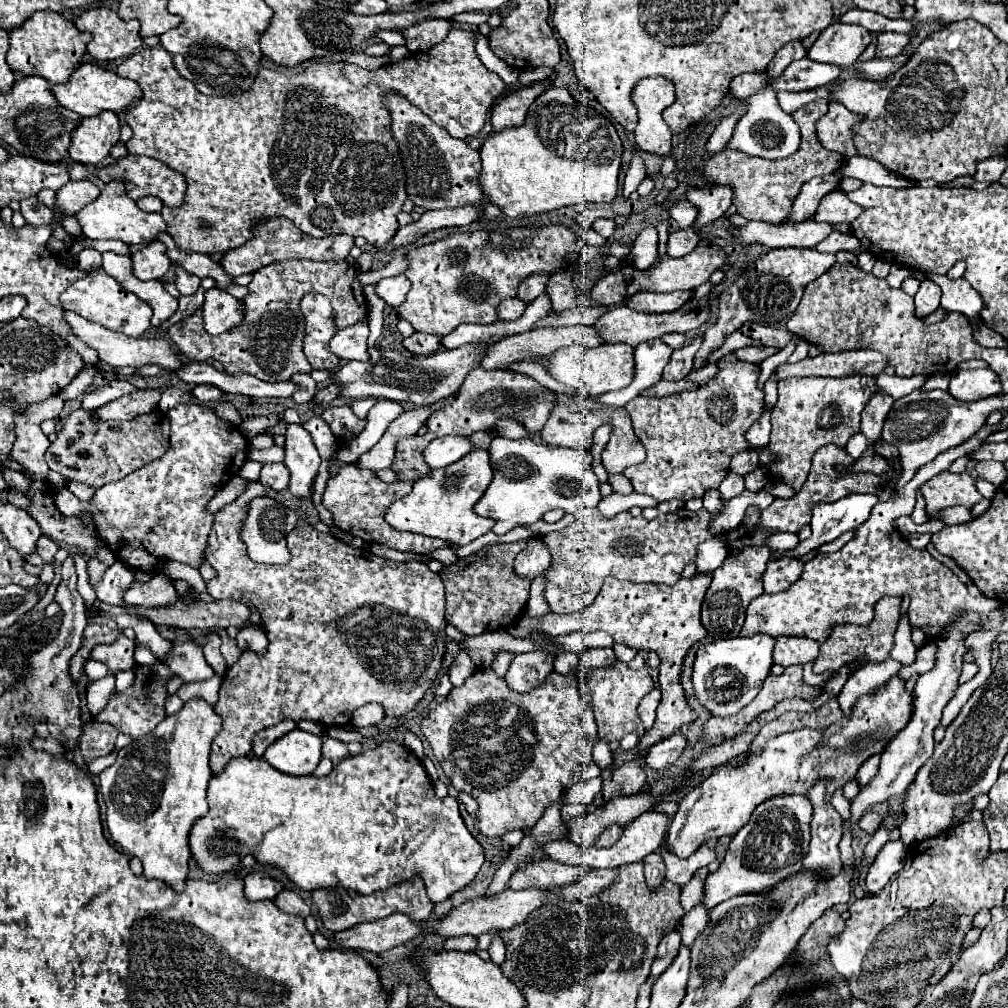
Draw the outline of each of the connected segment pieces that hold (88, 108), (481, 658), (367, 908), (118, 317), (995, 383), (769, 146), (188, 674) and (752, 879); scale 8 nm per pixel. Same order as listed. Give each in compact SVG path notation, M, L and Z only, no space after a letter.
M80 64L80 68L76 68L72 72L70 80L66 84L54 84L52 92L64 108L74 110L74 112L78 112L86 118L96 116L102 110L112 110L116 114L128 112L142 98L142 88L136 82L132 82L128 78L122 78L116 72L106 70L98 64Z
M504 630L484 632L480 636L464 636L462 646L468 650L472 662L478 668L490 668L490 664L494 660L494 654L498 650L510 650L514 654L542 650L542 644L534 644L530 638L512 638Z
M418 878L416 882L400 882L396 886L390 886L388 890L378 890L370 896L362 896L358 892L350 892L346 888L334 888L334 890L314 890L312 892L312 902L316 904L324 928L332 932L342 932L346 928L352 928L360 922L372 922L386 918L394 912L408 914L412 920L428 920L432 914L432 902L426 896L426 888L422 880Z
M90 270L90 274L78 282L74 282L66 292L60 296L62 308L80 314L90 322L98 322L108 330L122 332L130 338L140 338L150 328L152 308L142 302L136 294L126 292L114 278L110 278L104 270Z
M990 368L960 370L950 378L950 394L962 402L974 402L1000 394L998 374Z
M764 88L754 96L746 98L744 102L748 104L748 112L740 118L728 146L734 150L742 150L750 156L760 156L768 160L780 160L792 156L800 146L800 128L792 120L792 116L778 106L776 92L772 88Z
M186 634L176 636L172 644L174 644L174 650L170 652L166 664L176 676L180 676L184 682L196 682L196 680L206 680L214 676L214 670L208 666L202 654L202 648L190 642Z
M776 796L762 802L752 814L746 828L742 828L730 842L724 862L720 868L706 878L704 886L704 906L712 910L720 902L740 896L758 894L780 880L798 874L802 868L802 858L808 854L810 844L810 820L812 804L806 796Z

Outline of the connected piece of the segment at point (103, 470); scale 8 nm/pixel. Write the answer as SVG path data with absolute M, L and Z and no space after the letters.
M80 408L70 414L62 432L46 450L46 464L50 470L60 472L66 480L76 480L100 488L108 482L128 476L150 460L162 456L170 446L168 432L168 418L160 410L136 416L128 422L100 422L94 418L92 410Z

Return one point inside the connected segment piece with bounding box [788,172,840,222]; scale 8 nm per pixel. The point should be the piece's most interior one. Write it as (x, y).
(805, 205)

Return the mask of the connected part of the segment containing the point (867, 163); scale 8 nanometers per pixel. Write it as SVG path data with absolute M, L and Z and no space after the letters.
M852 156L852 158L848 158L844 162L844 166L842 166L842 176L858 178L858 180L870 182L874 186L890 186L890 188L898 188L898 190L916 186L916 182L906 180L902 176L896 176L896 174L888 172L876 160L870 160L870 158L864 158L864 156Z

